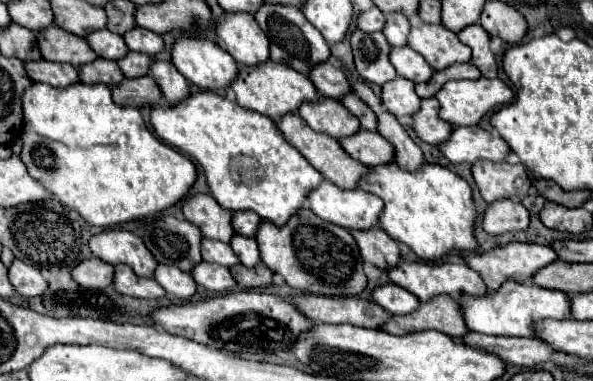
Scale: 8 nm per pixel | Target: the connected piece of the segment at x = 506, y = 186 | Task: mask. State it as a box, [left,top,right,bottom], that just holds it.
[473,162,531,204]

